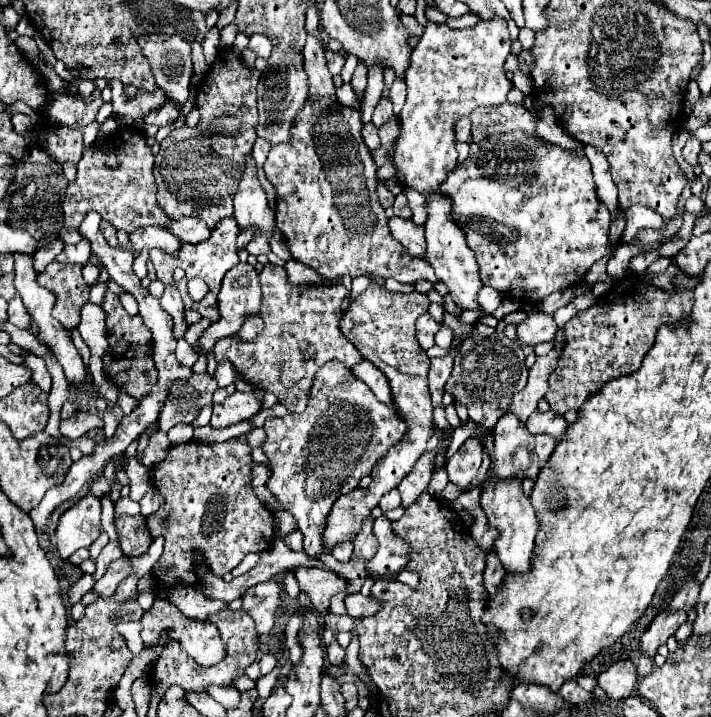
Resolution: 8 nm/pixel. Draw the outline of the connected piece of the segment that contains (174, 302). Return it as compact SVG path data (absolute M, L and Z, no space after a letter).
M167 284L167 288L165 288L165 292L163 292L163 296L161 296L161 306L169 312L169 316L173 318L173 322L175 322L175 326L173 326L173 334L177 336L177 338L181 338L183 334L185 334L185 330L187 330L187 322L183 320L183 300L181 300L181 296L179 296L179 290L177 290L177 286L175 284Z

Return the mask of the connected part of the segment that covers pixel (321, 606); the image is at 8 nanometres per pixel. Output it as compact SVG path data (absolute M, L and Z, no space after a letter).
M297 568L295 576L299 588L311 596L311 604L319 614L325 614L329 610L329 598L345 592L345 580L341 580L341 576L337 576L333 570Z

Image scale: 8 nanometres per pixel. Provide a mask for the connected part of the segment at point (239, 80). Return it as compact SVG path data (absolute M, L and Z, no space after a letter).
M217 60L203 76L197 92L197 108L201 120L195 128L175 128L159 144L155 156L157 202L171 220L197 216L209 228L225 216L233 216L233 194L241 182L245 160L257 140L258 108L255 88L259 74L247 66L229 66L231 60Z

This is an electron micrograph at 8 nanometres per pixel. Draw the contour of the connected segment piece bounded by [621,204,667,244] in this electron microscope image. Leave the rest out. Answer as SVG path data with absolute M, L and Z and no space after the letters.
M635 204L627 210L623 210L623 214L625 214L625 230L623 230L621 242L625 242L625 244L631 244L633 240L637 240L637 234L643 228L661 230L667 224L667 220L661 220L661 216L645 204Z

